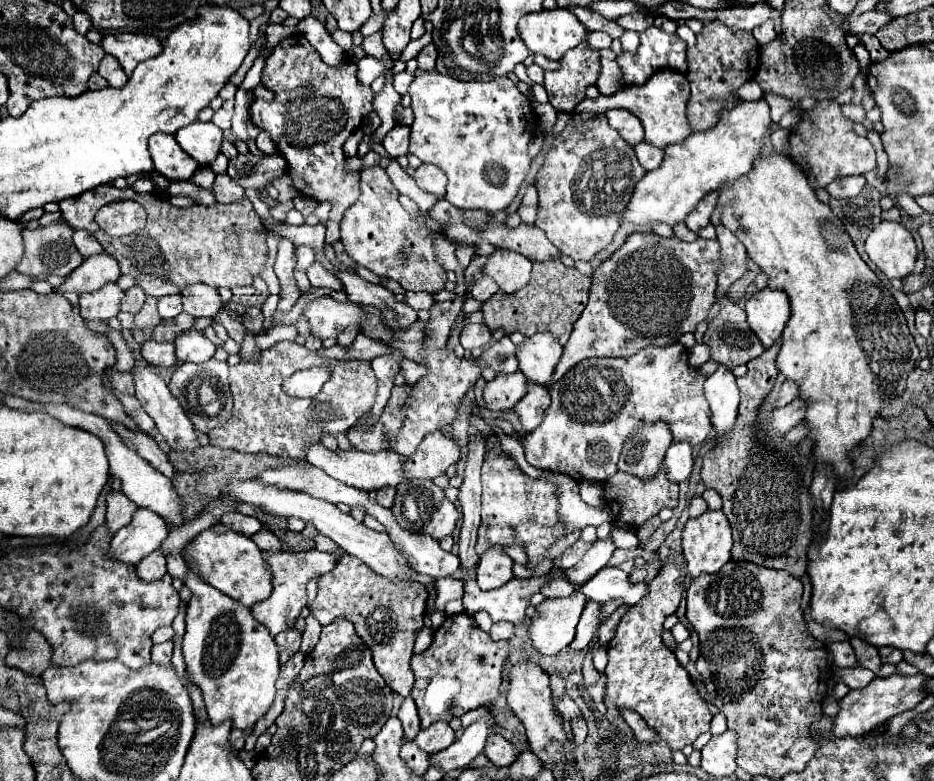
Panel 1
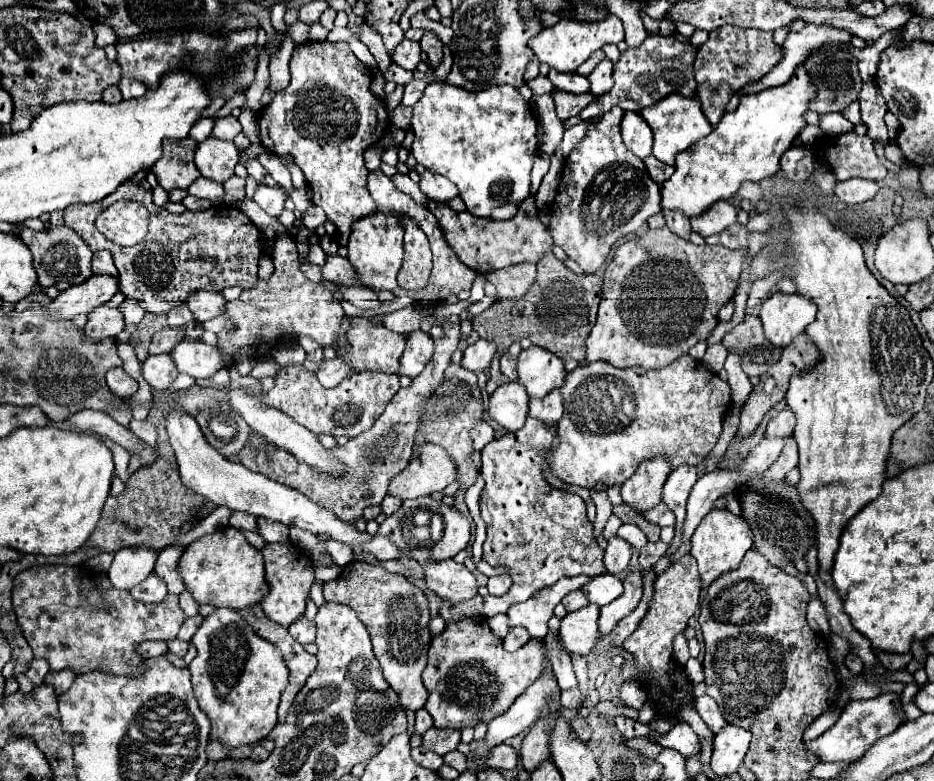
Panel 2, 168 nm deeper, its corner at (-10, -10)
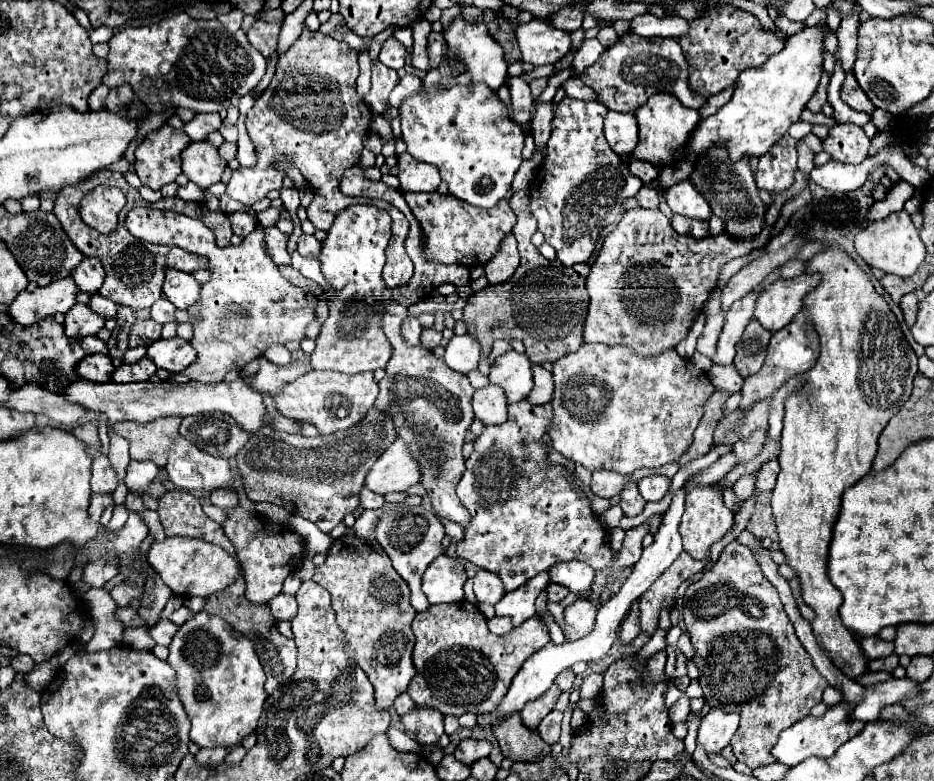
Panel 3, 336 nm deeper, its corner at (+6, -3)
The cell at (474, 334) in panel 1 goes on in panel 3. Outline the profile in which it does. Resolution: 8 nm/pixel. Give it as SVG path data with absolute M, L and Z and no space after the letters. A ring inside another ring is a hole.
M454 335L446 347L444 363L458 373L468 375L478 367L480 361L480 343L472 335Z

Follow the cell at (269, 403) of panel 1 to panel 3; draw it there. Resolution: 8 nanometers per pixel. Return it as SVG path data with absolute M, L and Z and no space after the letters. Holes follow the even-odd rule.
M312 371L284 385L284 389L280 389L280 393L276 393L272 399L280 415L312 423L322 435L330 435L358 423L372 407L376 397L378 397L378 383L374 381L372 373L344 375L336 371Z

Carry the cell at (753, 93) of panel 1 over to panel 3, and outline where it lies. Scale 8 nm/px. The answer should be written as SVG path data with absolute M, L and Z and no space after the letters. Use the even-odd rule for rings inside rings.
M624 33L618 41L608 47L600 61L590 65L582 77L588 87L596 91L598 101L612 111L634 113L650 95L672 93L690 109L702 109L706 105L704 97L688 89L688 65L682 55L678 39L662 37L640 37L636 33Z

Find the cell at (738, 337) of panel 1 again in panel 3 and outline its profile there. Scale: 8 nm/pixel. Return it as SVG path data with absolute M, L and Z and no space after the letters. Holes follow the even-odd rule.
M752 319L746 325L740 345L736 345L736 359L734 359L734 367L742 377L748 377L762 367L770 337L772 331L766 331L756 319Z

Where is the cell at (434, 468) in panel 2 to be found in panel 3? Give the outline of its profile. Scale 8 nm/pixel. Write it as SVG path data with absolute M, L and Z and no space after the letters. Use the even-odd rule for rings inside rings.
M400 437L378 457L364 481L370 491L380 495L406 491L416 483L420 483L420 465L412 453L408 453L408 445L404 445Z

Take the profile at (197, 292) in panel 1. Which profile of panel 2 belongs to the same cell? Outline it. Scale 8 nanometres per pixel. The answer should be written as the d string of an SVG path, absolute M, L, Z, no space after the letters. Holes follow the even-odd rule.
M206 290L190 294L186 300L190 312L198 322L206 322L210 318L220 316L224 312L224 302L226 300L220 292L206 292Z

